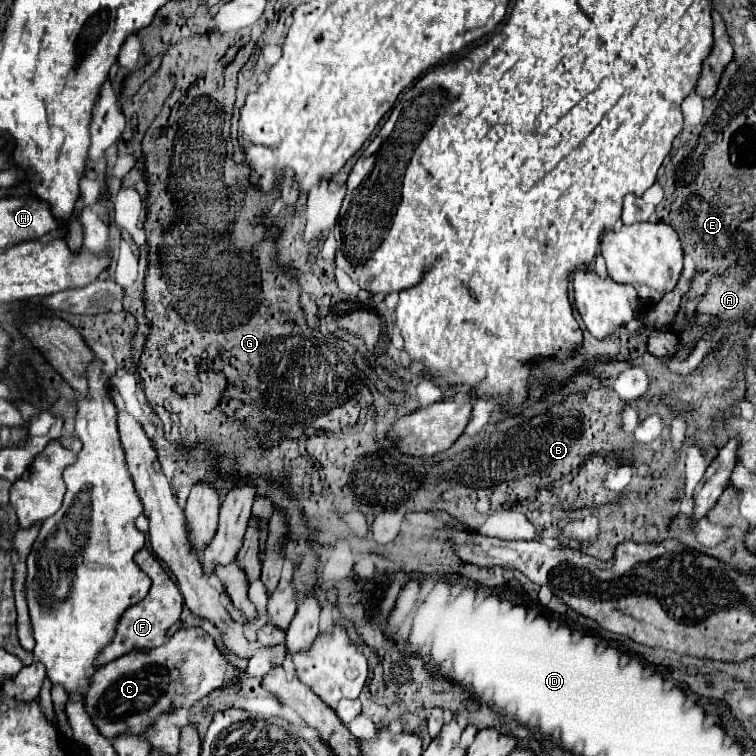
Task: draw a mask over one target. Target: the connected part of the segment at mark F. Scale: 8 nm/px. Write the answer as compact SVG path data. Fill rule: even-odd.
M142 548L136 556L134 556L136 564L142 568L142 570L150 570L152 574L152 588L148 592L148 596L140 602L140 604L134 604L130 606L122 618L120 618L120 624L118 624L118 630L116 630L116 638L112 640L110 646L104 648L104 652L98 656L98 662L96 666L102 666L110 660L116 660L118 656L130 652L130 650L148 650L148 648L156 648L160 644L166 642L166 630L178 622L180 614L182 614L182 606L184 606L184 598L178 590L178 586L172 582L170 574L162 568L160 560L146 548Z

